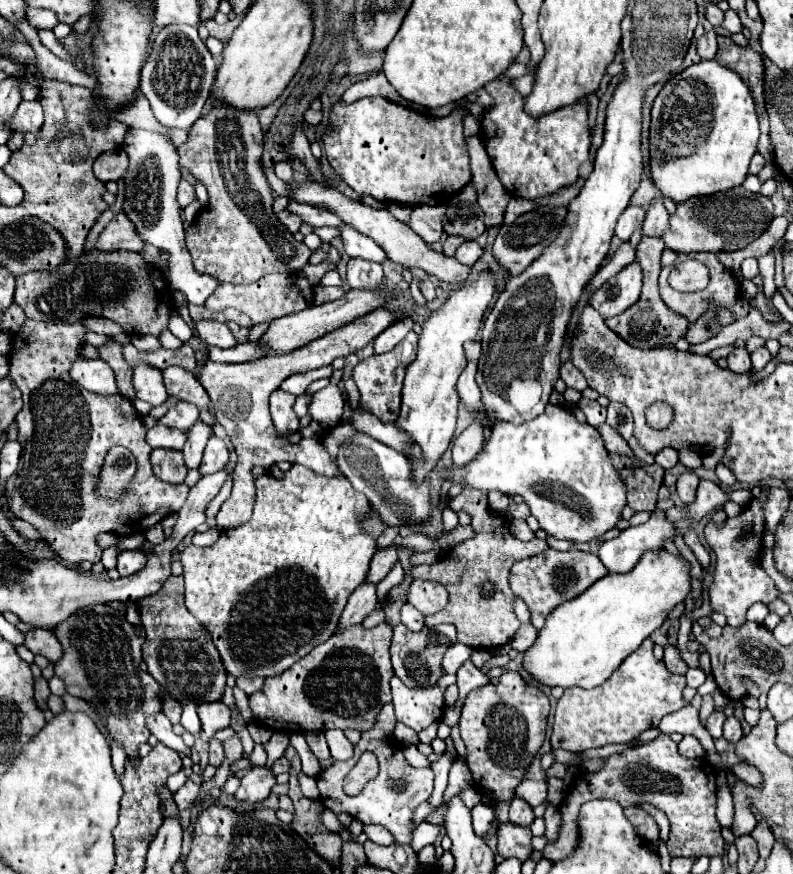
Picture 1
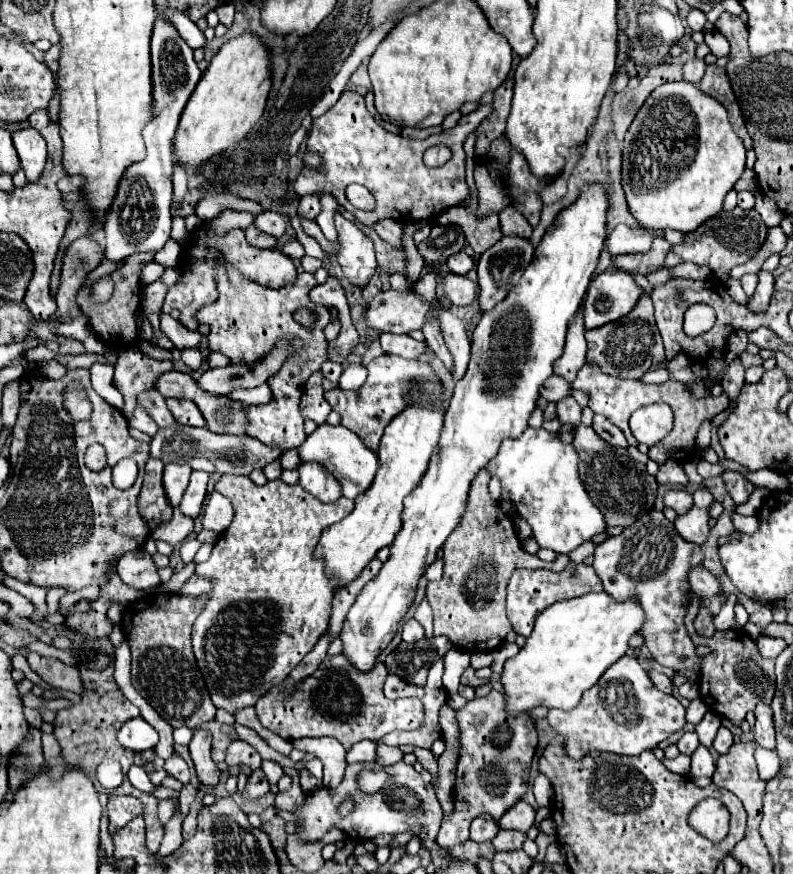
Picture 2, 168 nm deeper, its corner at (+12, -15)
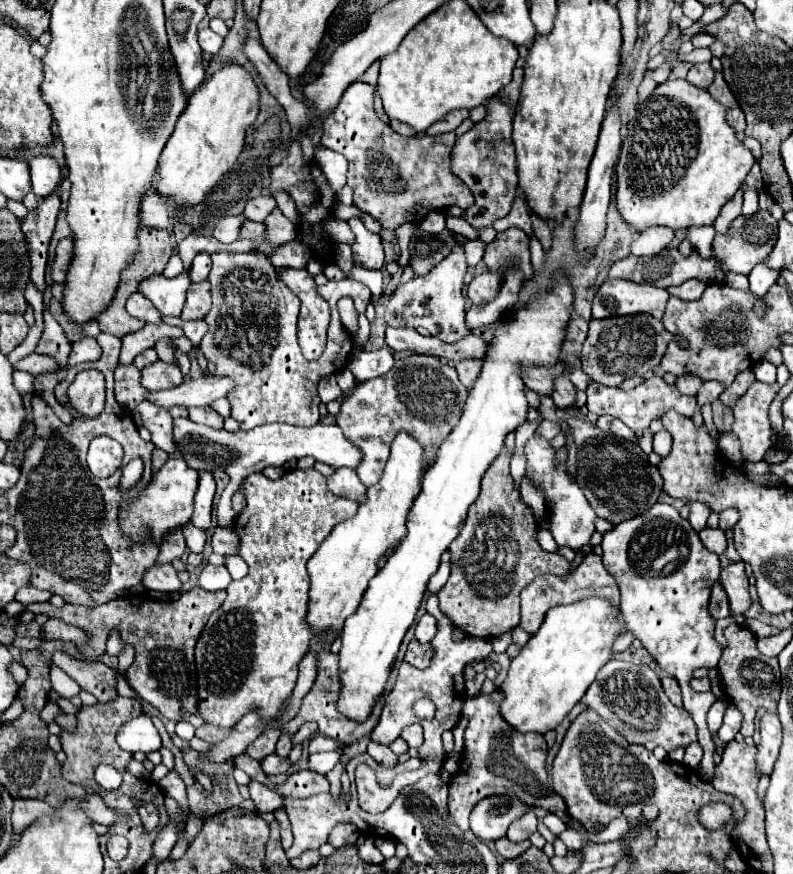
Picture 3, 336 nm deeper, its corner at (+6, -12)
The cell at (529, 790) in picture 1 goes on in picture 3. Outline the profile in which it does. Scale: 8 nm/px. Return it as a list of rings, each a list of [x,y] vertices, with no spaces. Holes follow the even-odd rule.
[[[528,808],[518,820],[514,820],[514,822],[510,824],[506,836],[508,836],[512,842],[528,840],[528,836],[530,836],[532,832],[536,832],[536,822],[538,822],[538,818],[536,818],[536,814],[534,814],[534,808]]]

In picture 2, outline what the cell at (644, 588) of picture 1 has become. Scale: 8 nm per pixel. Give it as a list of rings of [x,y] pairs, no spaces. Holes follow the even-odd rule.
[[[604,591],[566,599],[544,609],[526,645],[516,657],[504,663],[502,685],[506,711],[520,715],[538,705],[576,707],[582,693],[628,651],[628,639],[640,631],[642,623],[644,611],[636,599],[618,603]]]

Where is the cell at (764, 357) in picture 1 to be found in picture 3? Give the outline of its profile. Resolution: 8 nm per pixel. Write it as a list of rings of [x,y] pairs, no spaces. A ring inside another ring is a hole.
[[[758,362],[754,366],[754,374],[756,374],[756,380],[760,382],[766,382],[766,384],[774,384],[776,382],[776,366],[772,366],[770,362]]]

